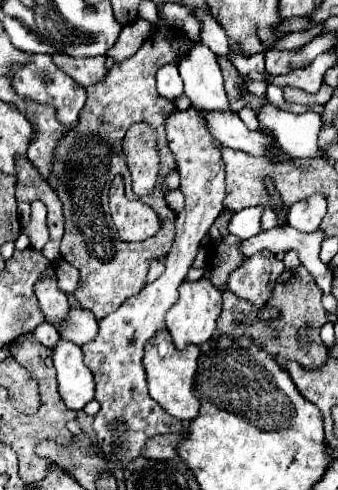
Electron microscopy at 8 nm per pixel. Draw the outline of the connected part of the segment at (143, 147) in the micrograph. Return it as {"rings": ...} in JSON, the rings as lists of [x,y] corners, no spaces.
{"rings":[[[136,124],[126,132],[124,154],[132,172],[134,192],[141,198],[150,194],[156,184],[160,160],[156,138],[150,126]]]}

